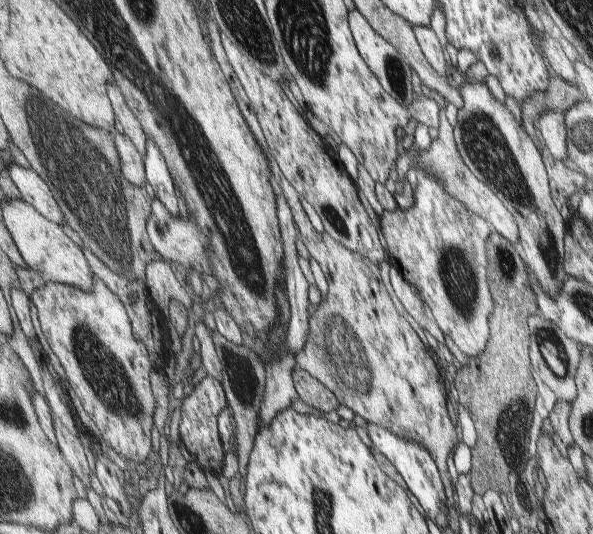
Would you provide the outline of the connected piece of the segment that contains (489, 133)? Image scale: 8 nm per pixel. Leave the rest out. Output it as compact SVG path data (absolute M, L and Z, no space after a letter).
M473 80L465 81L458 88L461 103L457 107L456 124L452 127L457 152L471 173L474 173L483 184L497 196L503 206L512 214L517 223L520 256L524 265L531 270L545 294L556 296L565 280L569 278L562 268L564 255L563 234L565 234L564 221L561 214L555 209L552 195L547 182L547 174L541 162L541 155L534 146L527 132L521 128L520 121L513 118L505 104L497 102L485 82Z

